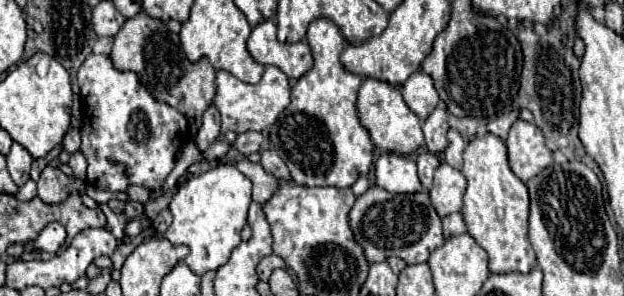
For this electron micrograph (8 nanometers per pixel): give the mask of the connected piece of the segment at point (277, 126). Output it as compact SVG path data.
M326 17L314 19L308 27L306 39L308 39L308 45L312 47L314 65L292 87L292 101L280 113L278 121L272 125L270 141L274 149L278 151L278 155L284 159L284 163L288 165L292 179L296 183L306 185L306 187L338 187L338 189L352 187L352 183L362 173L368 173L372 165L372 157L374 157L374 143L370 139L368 129L360 123L360 117L356 111L356 95L362 83L362 75L348 71L340 63L340 53L346 45L346 39L336 27L336 23L332 23L332 19L326 19Z

